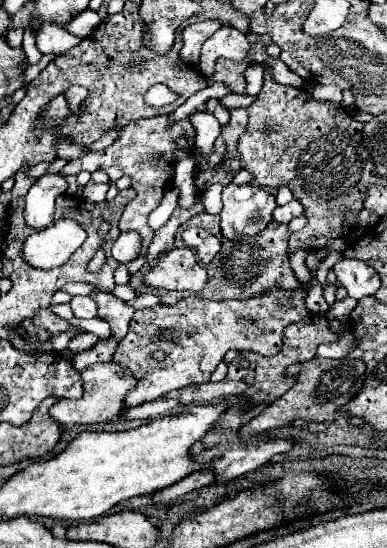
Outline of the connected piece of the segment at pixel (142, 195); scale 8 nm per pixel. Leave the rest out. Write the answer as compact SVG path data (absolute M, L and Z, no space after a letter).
M152 116L146 120L134 120L128 126L124 126L122 130L122 138L116 140L108 150L102 152L88 152L86 156L72 160L68 166L62 168L62 176L66 174L78 174L82 170L94 172L98 168L102 168L110 178L120 178L120 176L130 176L134 190L136 190L136 200L132 200L132 204L128 204L128 208L124 210L122 218L120 218L120 232L128 232L134 230L142 236L141 254L128 264L130 275L135 273L146 264L146 252L148 246L154 238L154 230L148 226L148 216L150 212L160 204L164 188L172 182L174 176L174 142L178 136L188 136L194 140L194 128L188 122L188 118L176 122L174 126L168 126L168 116Z

